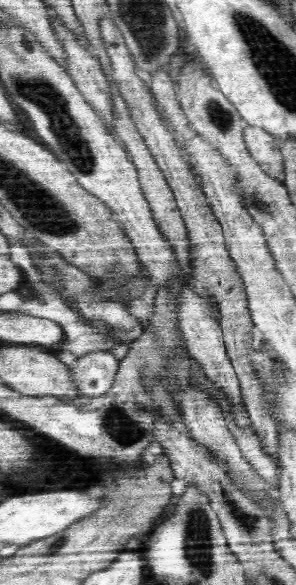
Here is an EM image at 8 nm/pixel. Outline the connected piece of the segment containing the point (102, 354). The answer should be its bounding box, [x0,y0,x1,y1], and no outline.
[69,351,121,396]

